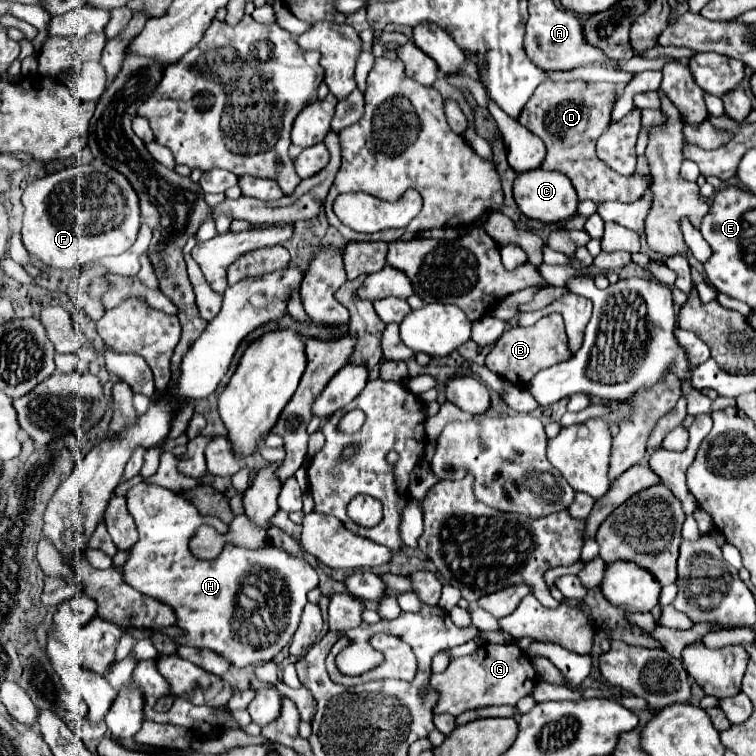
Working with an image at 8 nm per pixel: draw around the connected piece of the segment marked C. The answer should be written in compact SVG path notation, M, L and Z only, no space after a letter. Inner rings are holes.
M539 167L537 171L525 171L525 175L517 175L513 183L513 195L523 215L527 215L529 219L539 219L543 223L565 221L577 211L577 195L573 191L573 185L559 171L545 171Z

